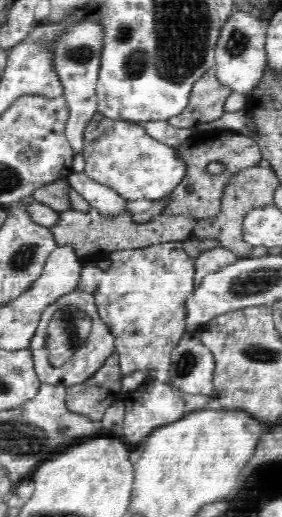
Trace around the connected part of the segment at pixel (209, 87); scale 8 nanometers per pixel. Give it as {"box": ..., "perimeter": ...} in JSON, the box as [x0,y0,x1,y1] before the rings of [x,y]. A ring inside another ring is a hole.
{"box":[168,68,233,130],"perimeter":[[[216,68],[209,69],[207,73],[194,85],[190,103],[180,115],[168,120],[170,125],[179,128],[194,130],[199,123],[208,123],[224,115],[224,104],[233,89],[230,85],[220,83]]]}

